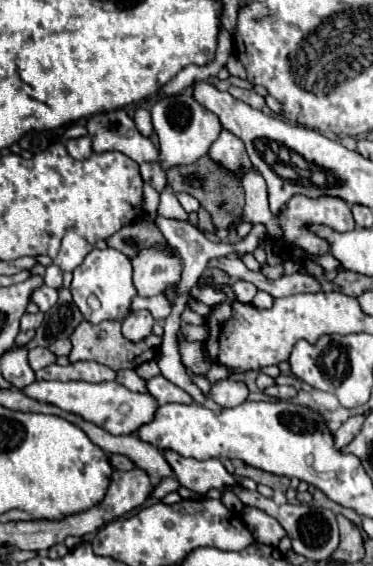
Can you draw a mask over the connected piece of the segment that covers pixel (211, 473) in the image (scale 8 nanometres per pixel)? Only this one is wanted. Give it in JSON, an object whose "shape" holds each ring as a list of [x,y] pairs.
{"shape":[[[165,450],[165,458],[167,458],[175,478],[181,482],[181,486],[189,488],[191,492],[207,494],[211,488],[231,490],[237,486],[252,491],[257,489],[257,484],[251,478],[241,478],[241,476],[229,474],[217,458],[209,458],[209,460],[183,458],[171,450]]]}

